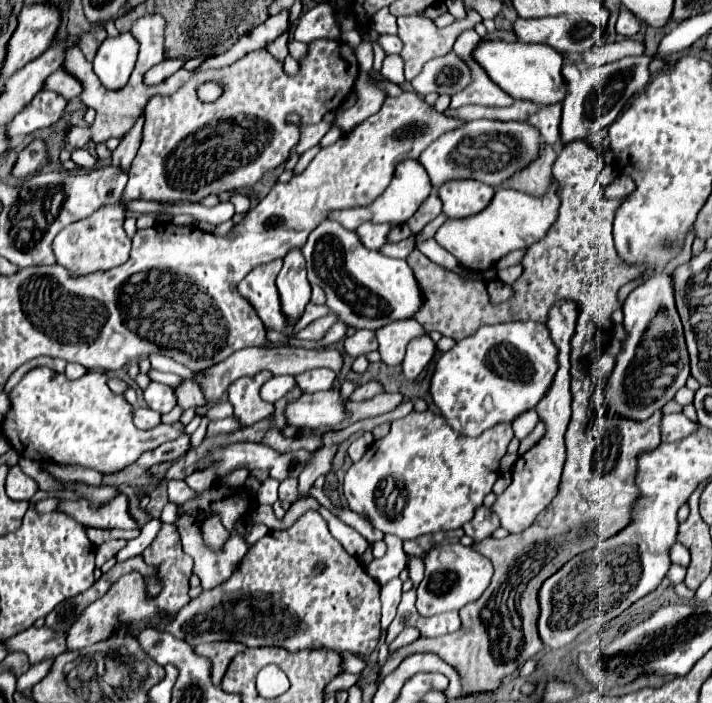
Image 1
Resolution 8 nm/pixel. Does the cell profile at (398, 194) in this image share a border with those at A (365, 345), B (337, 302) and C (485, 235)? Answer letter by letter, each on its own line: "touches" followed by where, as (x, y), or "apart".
A: apart
B: touches (341, 225)
C: apart

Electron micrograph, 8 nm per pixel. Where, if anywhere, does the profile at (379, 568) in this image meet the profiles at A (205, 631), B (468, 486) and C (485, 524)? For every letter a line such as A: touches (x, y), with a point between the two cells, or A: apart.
A: touches (372, 577)
B: touches (395, 536)
C: apart

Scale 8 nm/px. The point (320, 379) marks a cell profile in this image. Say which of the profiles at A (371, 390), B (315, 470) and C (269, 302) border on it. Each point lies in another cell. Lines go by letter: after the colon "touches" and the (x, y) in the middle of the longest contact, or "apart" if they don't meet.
A: apart
B: apart
C: apart

